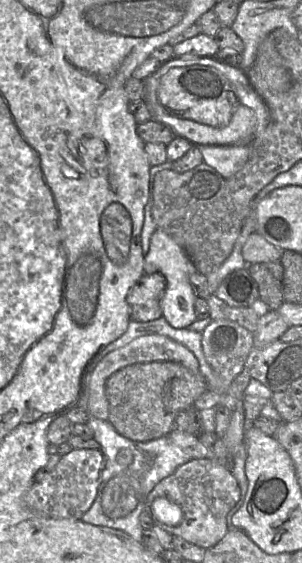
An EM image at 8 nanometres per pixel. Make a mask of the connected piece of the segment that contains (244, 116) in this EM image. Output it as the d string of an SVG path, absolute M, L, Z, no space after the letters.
M198 59L187 60L174 60L166 63L157 69L152 75L144 80L145 95L144 101L151 113L152 119L169 127L175 136L179 136L187 139L193 145L206 145L206 146L232 146L232 145L245 145L252 141L257 133L263 131L269 123L269 111L260 102L254 91L250 88L245 78L235 69L215 61L203 60L202 63L206 63L207 66L214 67L221 72L231 83L237 98L239 105L236 108L229 124L223 128L213 128L207 125L196 123L191 120L182 119L170 115L165 111L158 99L158 88L162 77L172 68L187 67L193 64L200 63Z

